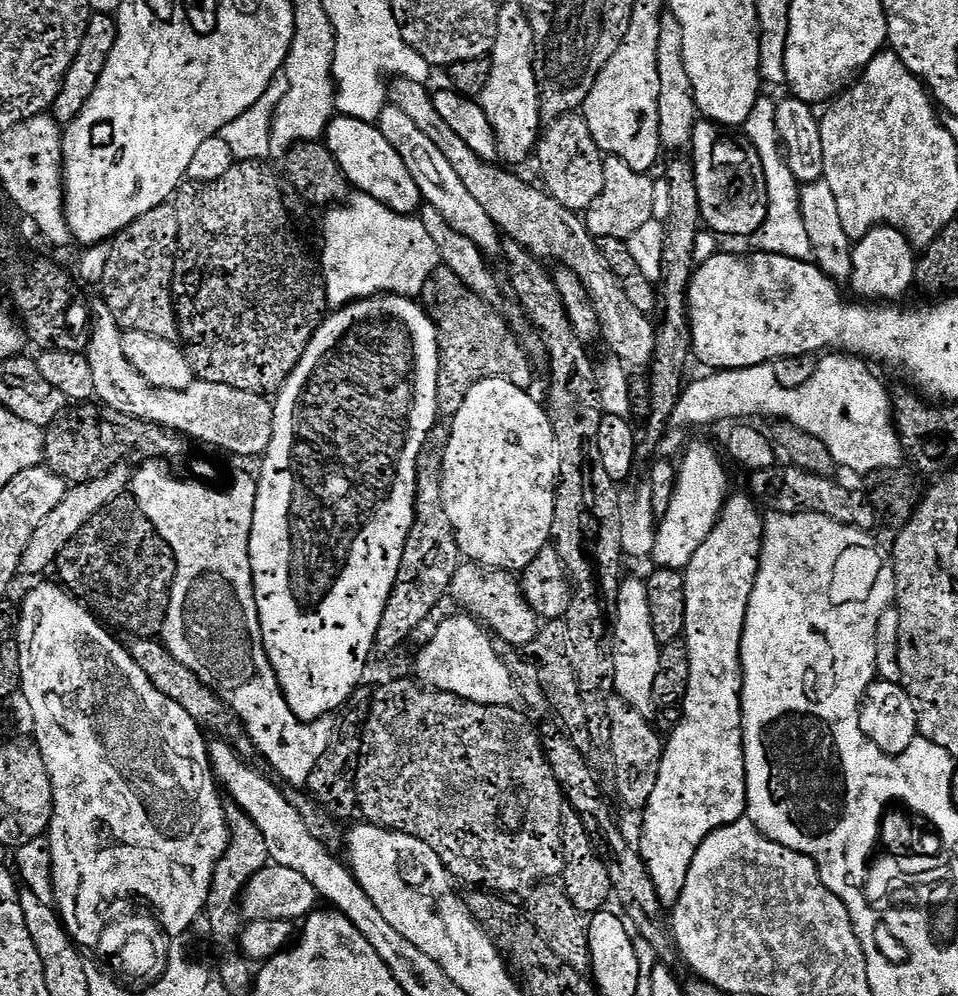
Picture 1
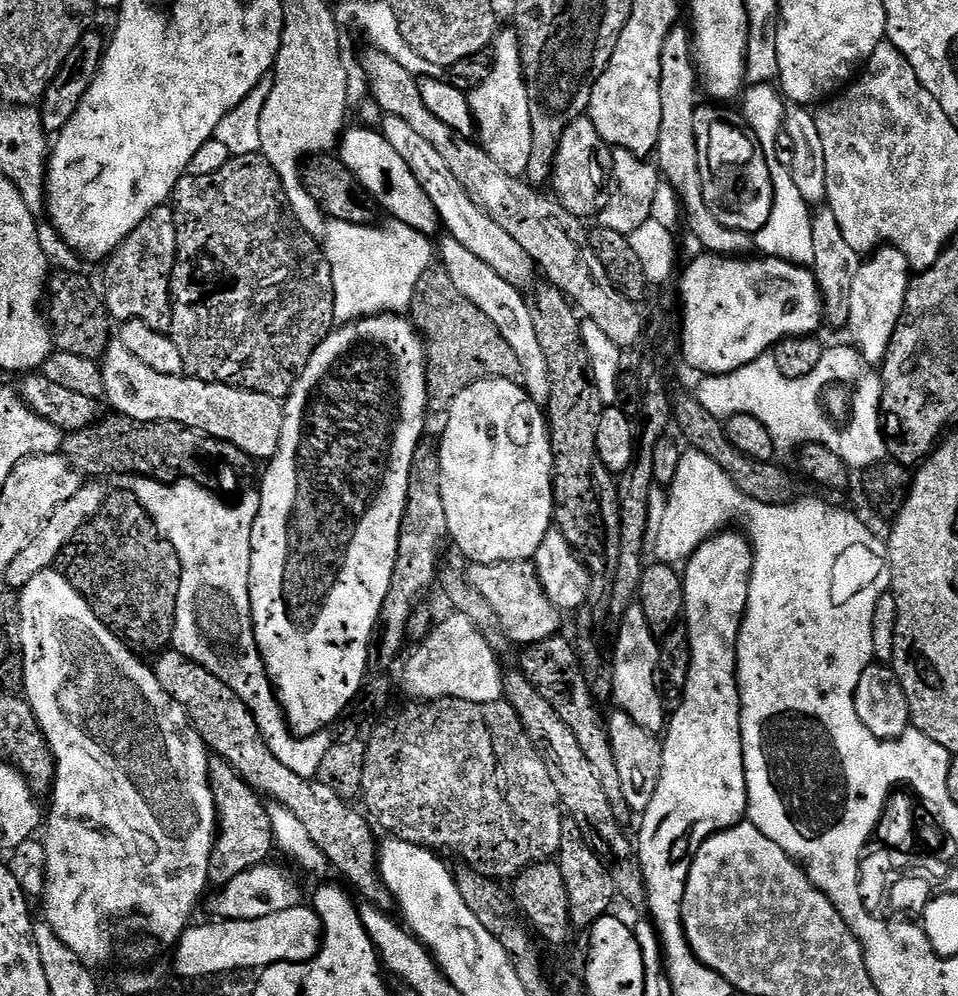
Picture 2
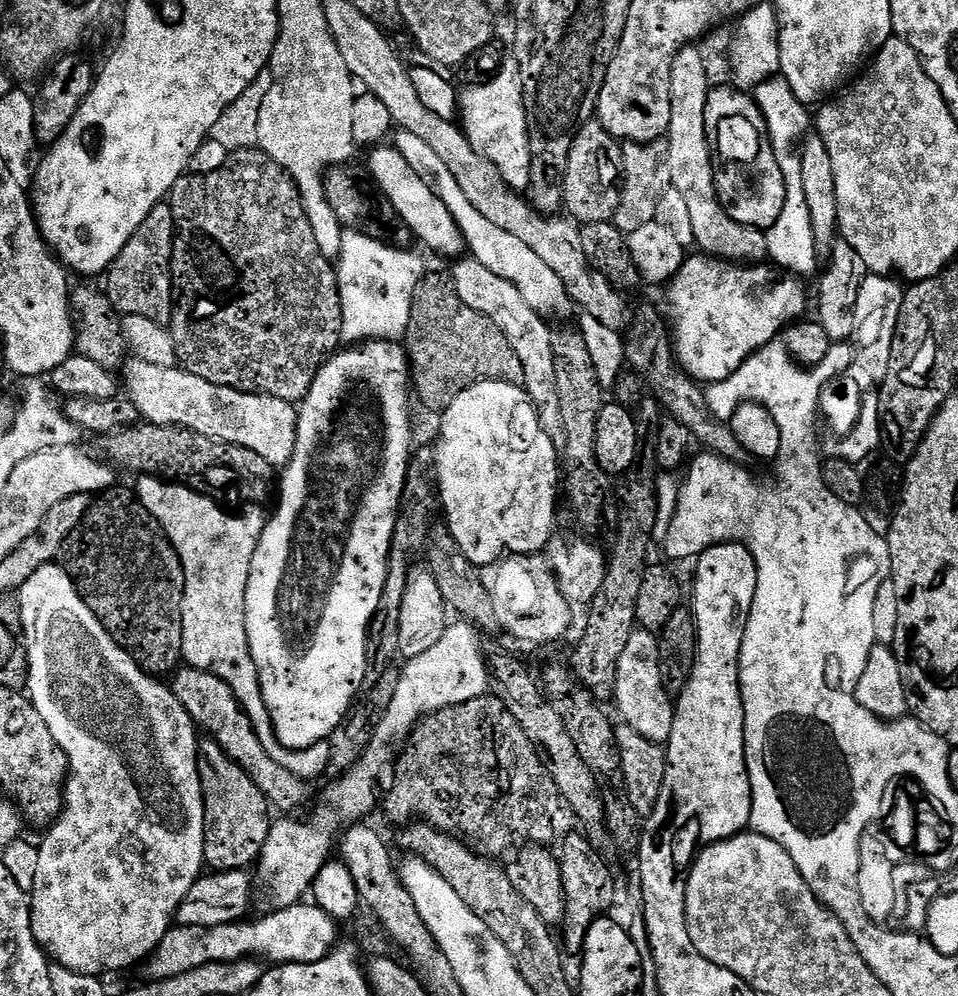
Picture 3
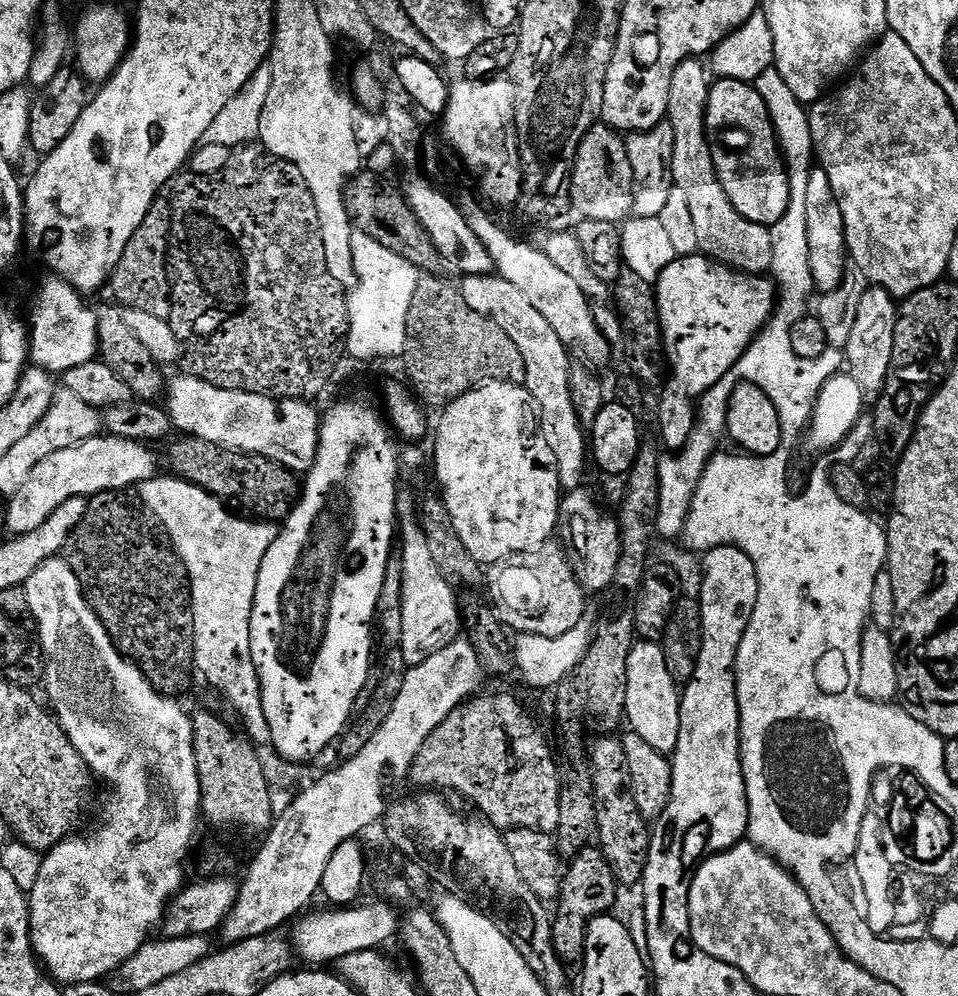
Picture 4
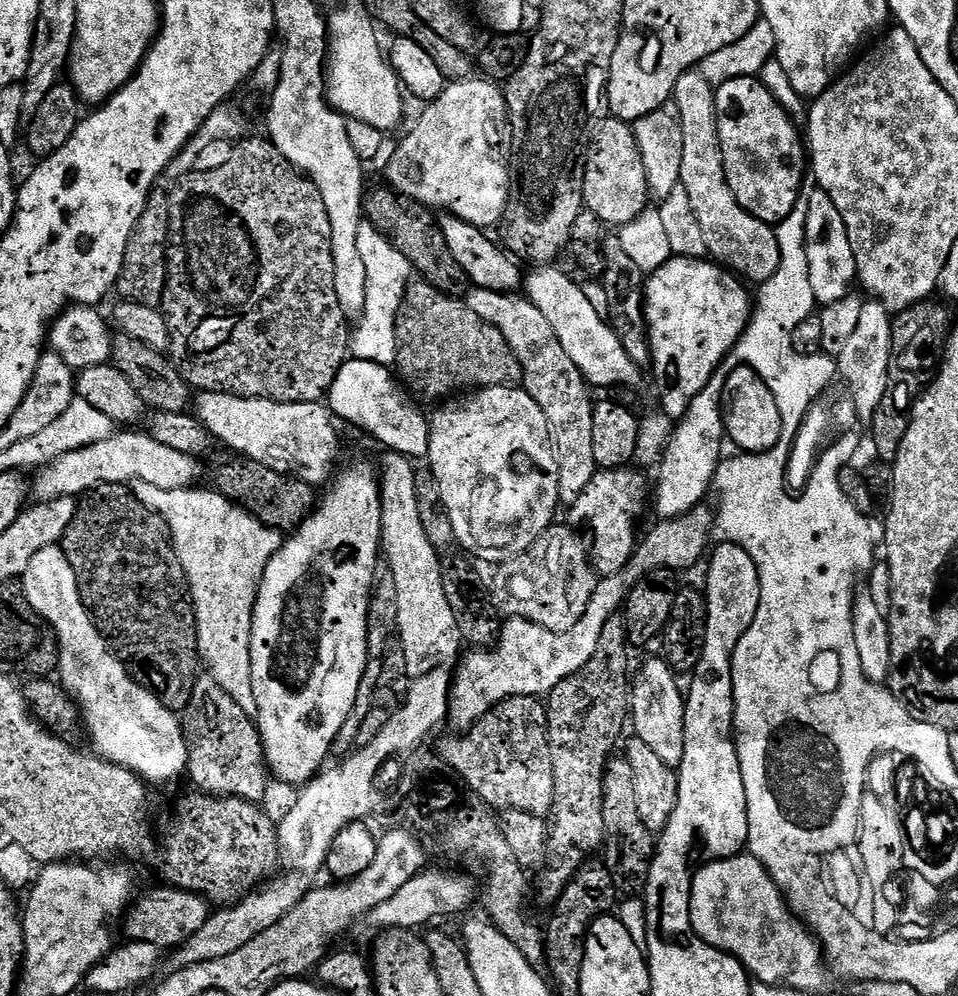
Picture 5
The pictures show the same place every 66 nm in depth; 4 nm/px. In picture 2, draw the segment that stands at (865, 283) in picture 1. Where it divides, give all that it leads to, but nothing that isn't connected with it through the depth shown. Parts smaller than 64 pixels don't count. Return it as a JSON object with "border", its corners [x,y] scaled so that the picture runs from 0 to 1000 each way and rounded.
{"border":[[[920,247],[899,264],[891,279],[891,291],[887,291],[887,319],[884,332],[889,333],[888,344],[892,352],[902,358],[903,365],[919,367],[929,347],[930,336],[944,314],[948,294],[950,270],[942,251]]]}

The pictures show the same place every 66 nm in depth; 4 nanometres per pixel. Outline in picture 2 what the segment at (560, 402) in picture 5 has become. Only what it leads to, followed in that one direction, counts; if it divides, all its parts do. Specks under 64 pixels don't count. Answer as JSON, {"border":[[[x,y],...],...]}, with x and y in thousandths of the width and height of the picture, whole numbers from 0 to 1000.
{"border":[[[463,235],[458,241],[457,261],[470,275],[470,283],[474,283],[482,299],[495,303],[495,307],[499,307],[499,311],[503,311],[503,315],[507,315],[507,319],[511,319],[516,327],[520,327],[524,339],[532,343],[532,351],[541,355],[541,364],[545,367],[547,377],[545,389],[551,393],[551,399],[562,407],[571,407],[574,400],[574,367],[570,367],[570,351],[566,351],[566,343],[562,339],[562,331],[557,327],[555,311],[548,294],[528,283],[524,275],[516,275],[516,271],[511,271],[511,267],[507,267],[503,259],[486,251],[486,247],[482,247],[482,243],[478,243],[473,237]]]}

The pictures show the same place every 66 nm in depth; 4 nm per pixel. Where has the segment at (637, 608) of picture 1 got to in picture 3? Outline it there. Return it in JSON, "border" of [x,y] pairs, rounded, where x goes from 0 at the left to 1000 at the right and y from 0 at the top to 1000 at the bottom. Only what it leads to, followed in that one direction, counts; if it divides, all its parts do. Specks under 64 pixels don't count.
{"border":[[[665,630],[653,645],[653,653],[649,653],[649,661],[645,661],[645,677],[643,678],[643,711],[647,714],[647,723],[657,727],[670,741],[678,741],[678,745],[693,749],[699,741],[699,733],[704,729],[703,700],[694,685],[693,673],[689,661],[689,645],[684,635],[675,635]]]}

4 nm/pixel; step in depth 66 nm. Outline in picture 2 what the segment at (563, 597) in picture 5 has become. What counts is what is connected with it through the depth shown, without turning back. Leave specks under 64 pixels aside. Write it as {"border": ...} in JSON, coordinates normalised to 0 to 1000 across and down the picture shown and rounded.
{"border":[[[533,562],[523,566],[494,566],[486,570],[489,583],[516,608],[516,616],[520,616],[520,624],[524,624],[524,633],[539,649],[561,647],[570,641],[581,638],[586,634],[587,615],[570,600],[566,592],[566,584],[559,575],[555,562]]]}

